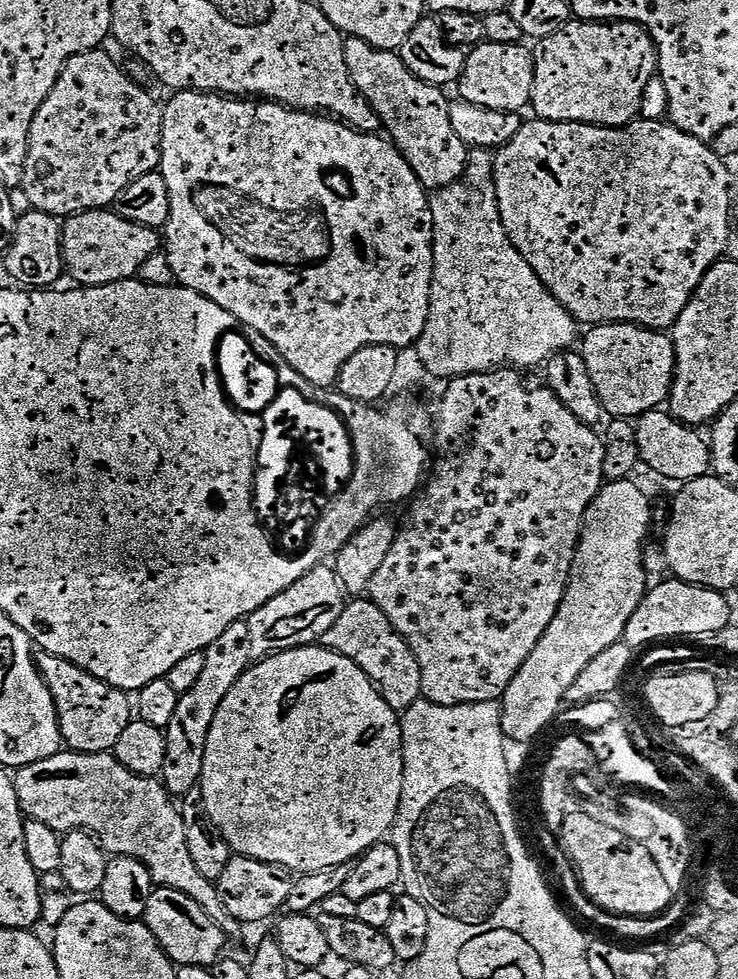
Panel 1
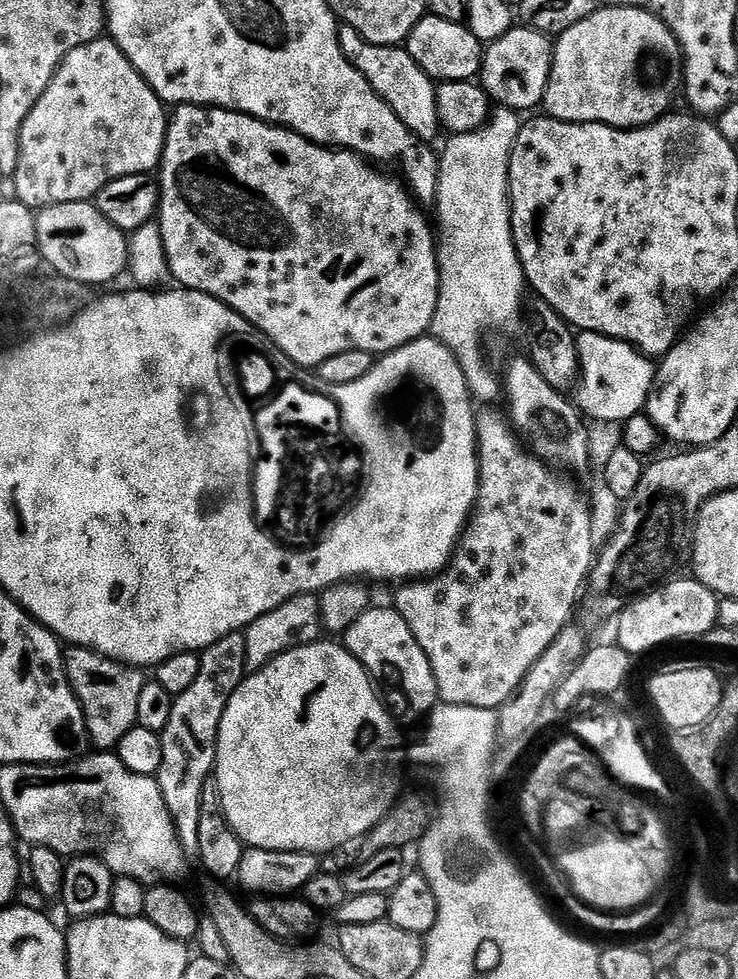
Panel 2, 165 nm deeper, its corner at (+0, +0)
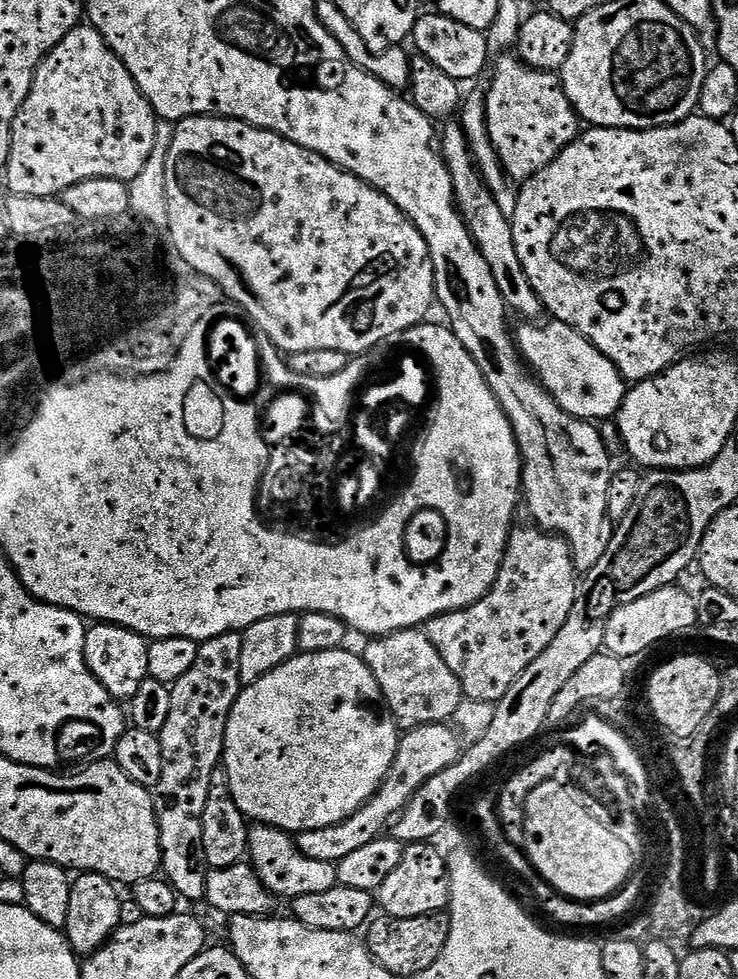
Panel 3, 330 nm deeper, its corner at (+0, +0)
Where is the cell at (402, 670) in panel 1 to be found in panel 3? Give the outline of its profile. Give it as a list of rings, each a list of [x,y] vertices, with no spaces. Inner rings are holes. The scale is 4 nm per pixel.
[[[407,628],[389,636],[369,639],[365,644],[368,645],[365,646],[364,652],[362,651],[362,658],[367,662],[368,669],[374,674],[382,690],[387,711],[401,729],[407,730],[427,724],[443,724],[455,717],[458,706],[466,697],[454,670],[450,670],[450,666],[442,662],[442,654],[434,650],[434,642],[430,642],[427,631],[420,628]]]

